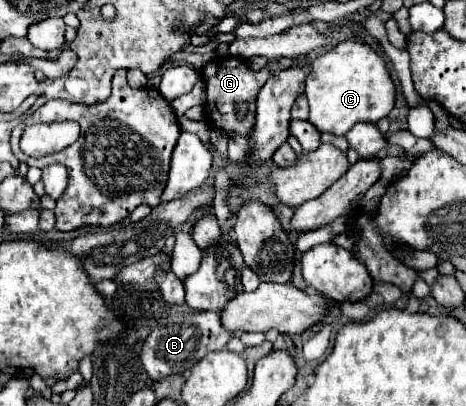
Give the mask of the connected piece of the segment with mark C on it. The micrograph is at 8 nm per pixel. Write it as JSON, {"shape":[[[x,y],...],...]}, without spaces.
{"shape":[[[349,39],[339,43],[337,47],[329,49],[323,55],[317,55],[311,59],[311,73],[305,81],[305,95],[309,99],[309,123],[317,127],[321,133],[331,133],[331,135],[345,135],[355,123],[377,123],[389,111],[393,109],[395,101],[395,87],[393,81],[385,69],[385,59],[371,49],[367,43],[359,39]]]}

